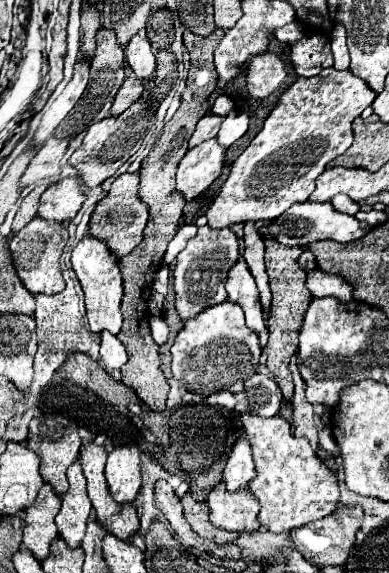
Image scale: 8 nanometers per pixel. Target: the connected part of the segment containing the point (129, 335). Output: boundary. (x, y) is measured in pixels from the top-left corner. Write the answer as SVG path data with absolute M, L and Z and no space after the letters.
M215 28L215 32L205 36L205 38L195 36L189 30L183 32L183 44L191 56L191 68L189 68L185 92L181 96L181 106L175 112L175 116L165 124L159 140L153 144L153 150L141 162L141 168L139 168L139 176L141 176L139 196L141 196L141 202L145 202L149 206L149 222L143 230L141 244L137 248L133 248L131 254L127 254L125 258L119 260L125 294L123 294L123 302L121 302L123 328L117 334L117 338L123 342L123 346L127 348L127 354L129 354L127 364L121 368L121 376L123 376L121 382L127 384L129 388L133 388L137 392L137 396L151 410L165 410L169 382L159 368L159 346L153 342L151 330L149 330L149 312L147 312L147 300L151 296L149 286L153 282L155 272L161 268L161 256L165 254L167 244L173 240L173 236L179 228L179 220L181 220L181 214L183 214L183 208L187 202L185 196L181 192L177 192L177 188L175 188L175 172L177 172L181 158L187 152L187 142L195 130L195 124L199 122L201 116L205 116L205 110L209 106L209 96L217 88L217 74L213 68L213 50L221 42L223 34L225 32L221 28Z

